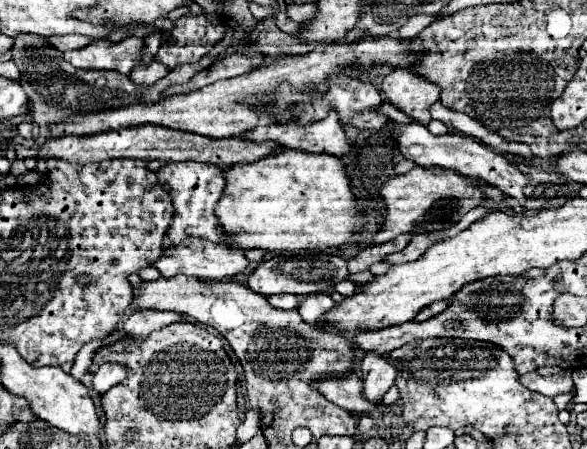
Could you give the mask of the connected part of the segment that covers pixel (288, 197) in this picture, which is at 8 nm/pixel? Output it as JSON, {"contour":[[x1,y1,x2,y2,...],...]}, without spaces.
{"contour":[[282,149,270,157,264,157,256,163,238,163,238,165,232,165,226,173,226,189,222,193,222,199,218,201,218,207,216,207,216,215,222,223,222,227,226,229,226,233,232,233,234,237,230,237,228,245,230,247,238,247,238,249,250,249,250,247,258,247,258,249,264,249,264,251,280,251,282,255,298,255,302,251,314,251,314,249,326,249,326,247,338,247,338,245,344,245,352,239,352,235,360,235,366,227,366,211,360,207,360,199,354,195,352,191,352,183,350,183,350,177,348,177,348,171,346,171,346,165,338,159,338,157,332,157,332,155,318,155,318,153,306,153,306,151,294,151,294,149]]}

